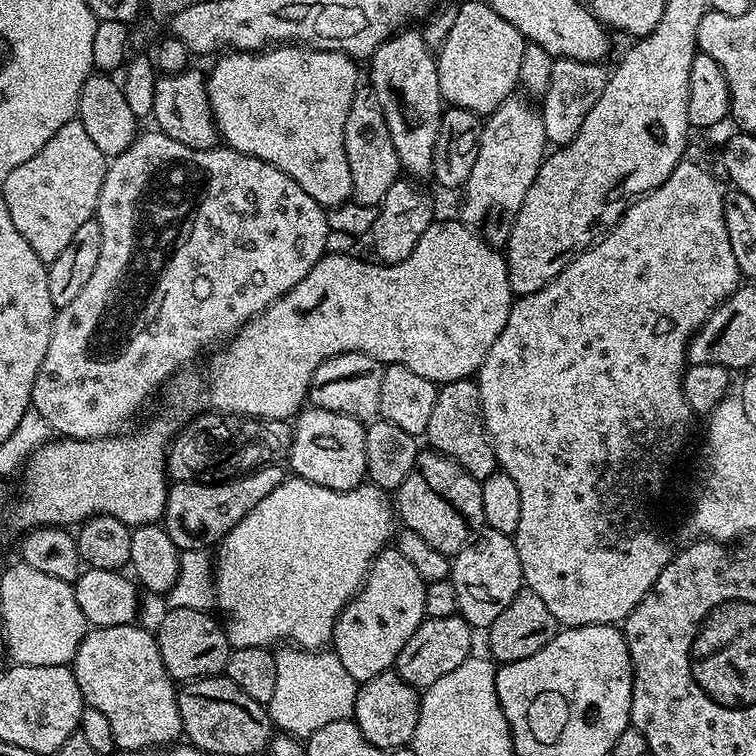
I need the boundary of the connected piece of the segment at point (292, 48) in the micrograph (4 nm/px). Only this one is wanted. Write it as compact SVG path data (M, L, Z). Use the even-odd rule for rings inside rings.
M291 42L283 46L272 46L267 50L258 52L228 50L220 58L221 60L213 66L212 73L209 71L206 76L208 101L212 107L212 117L216 123L219 139L227 147L238 150L242 154L250 154L254 158L262 158L262 162L270 162L270 166L278 166L278 170L290 174L290 178L294 178L294 182L298 182L298 186L302 186L302 190L306 190L306 194L310 194L310 198L314 198L314 202L323 204L325 209L332 210L332 208L338 207L339 204L349 203L352 194L352 183L350 182L350 162L346 162L344 135L346 134L346 114L350 114L350 102L354 102L354 90L362 80L361 69L360 72L356 69L357 61L342 52L297 46Z

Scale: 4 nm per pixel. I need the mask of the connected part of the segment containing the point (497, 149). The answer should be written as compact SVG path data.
M513 94L488 113L480 129L478 159L462 189L464 201L458 218L493 246L507 245L518 210L526 202L526 190L530 190L546 155L543 115L527 102L523 95Z

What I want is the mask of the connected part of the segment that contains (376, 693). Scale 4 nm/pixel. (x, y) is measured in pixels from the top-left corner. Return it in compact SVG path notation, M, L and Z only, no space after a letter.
M389 670L357 687L352 716L366 742L379 748L402 748L414 741L414 730L420 717L420 697L417 689L408 685L395 670Z

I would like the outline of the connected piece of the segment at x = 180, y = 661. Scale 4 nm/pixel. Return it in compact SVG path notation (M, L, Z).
M169 607L162 626L155 629L158 650L169 676L176 682L219 676L228 667L230 645L221 621L211 611Z

